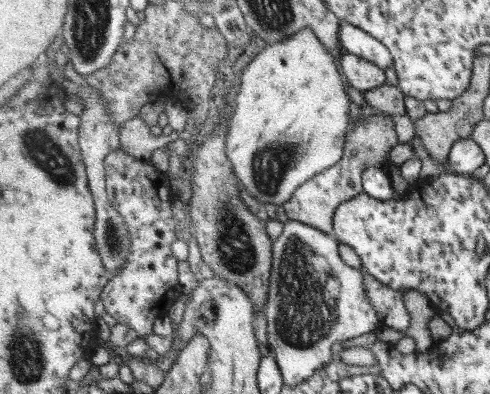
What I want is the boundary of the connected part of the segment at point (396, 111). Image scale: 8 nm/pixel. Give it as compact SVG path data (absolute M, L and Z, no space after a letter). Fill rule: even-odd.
M383 85L364 93L368 104L387 117L397 118L406 113L407 95L396 85Z

